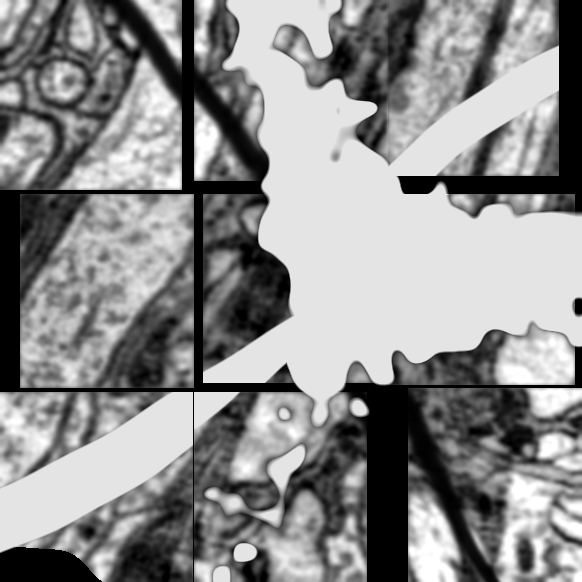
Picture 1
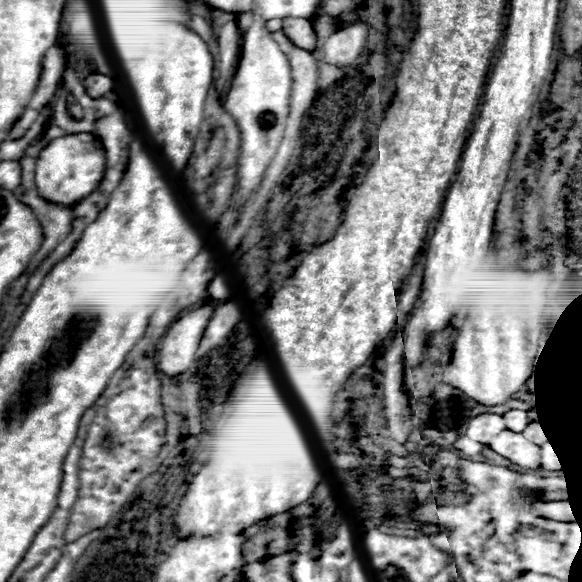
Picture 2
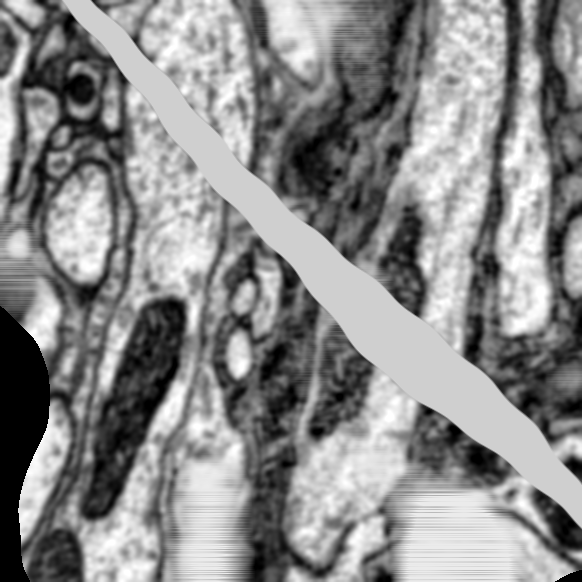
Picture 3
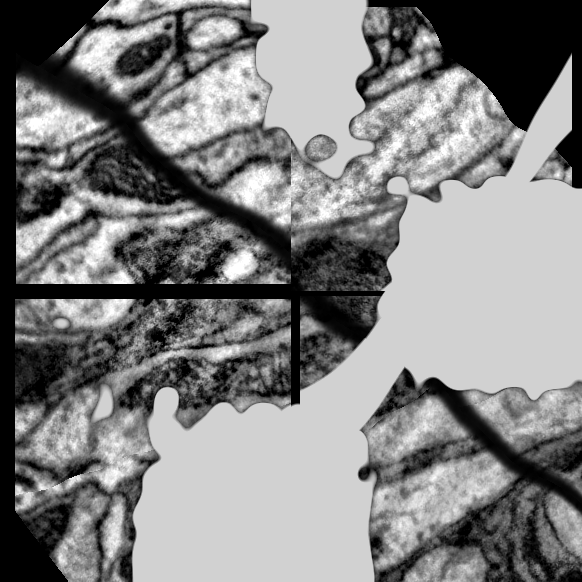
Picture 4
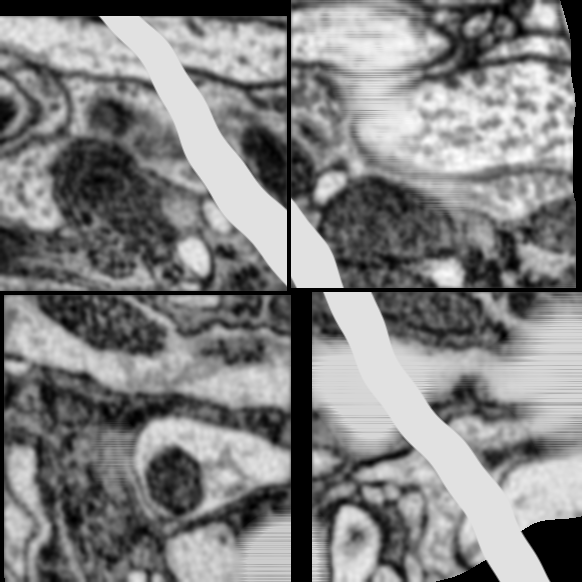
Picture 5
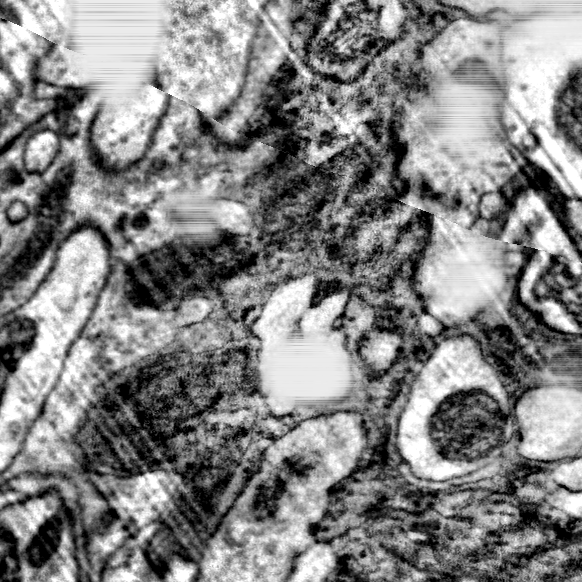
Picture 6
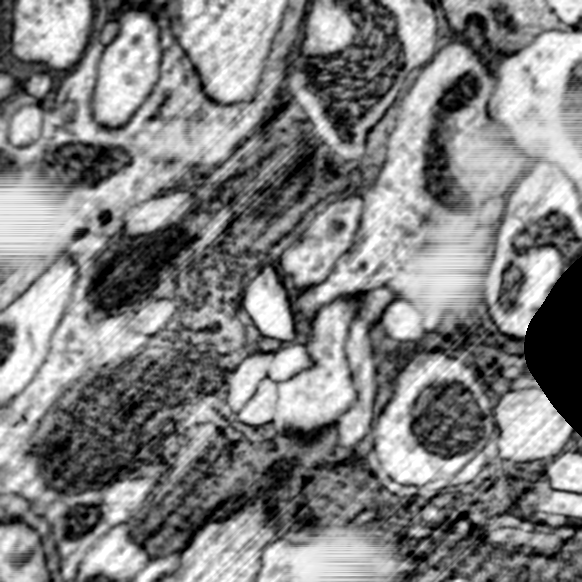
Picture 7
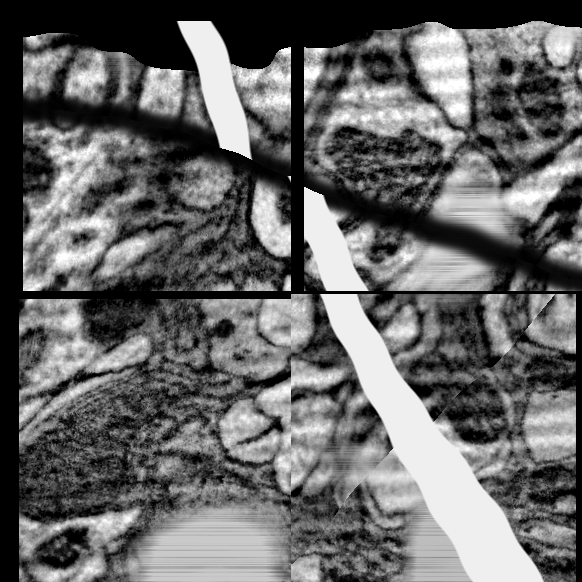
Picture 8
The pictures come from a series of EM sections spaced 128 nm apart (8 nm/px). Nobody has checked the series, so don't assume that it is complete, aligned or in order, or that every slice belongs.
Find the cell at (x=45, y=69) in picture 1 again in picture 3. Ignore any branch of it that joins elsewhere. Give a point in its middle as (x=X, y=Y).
(x=79, y=228)

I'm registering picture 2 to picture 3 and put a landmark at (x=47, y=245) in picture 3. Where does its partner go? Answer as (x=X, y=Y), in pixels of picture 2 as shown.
(x=34, y=180)

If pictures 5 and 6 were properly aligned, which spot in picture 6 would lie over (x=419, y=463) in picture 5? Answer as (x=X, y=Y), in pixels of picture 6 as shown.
(x=479, y=191)

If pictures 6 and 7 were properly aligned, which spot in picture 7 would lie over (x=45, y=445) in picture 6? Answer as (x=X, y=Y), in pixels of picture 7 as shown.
(x=27, y=438)

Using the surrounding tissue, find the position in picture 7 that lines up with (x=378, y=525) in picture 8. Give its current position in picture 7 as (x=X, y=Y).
(x=397, y=510)

